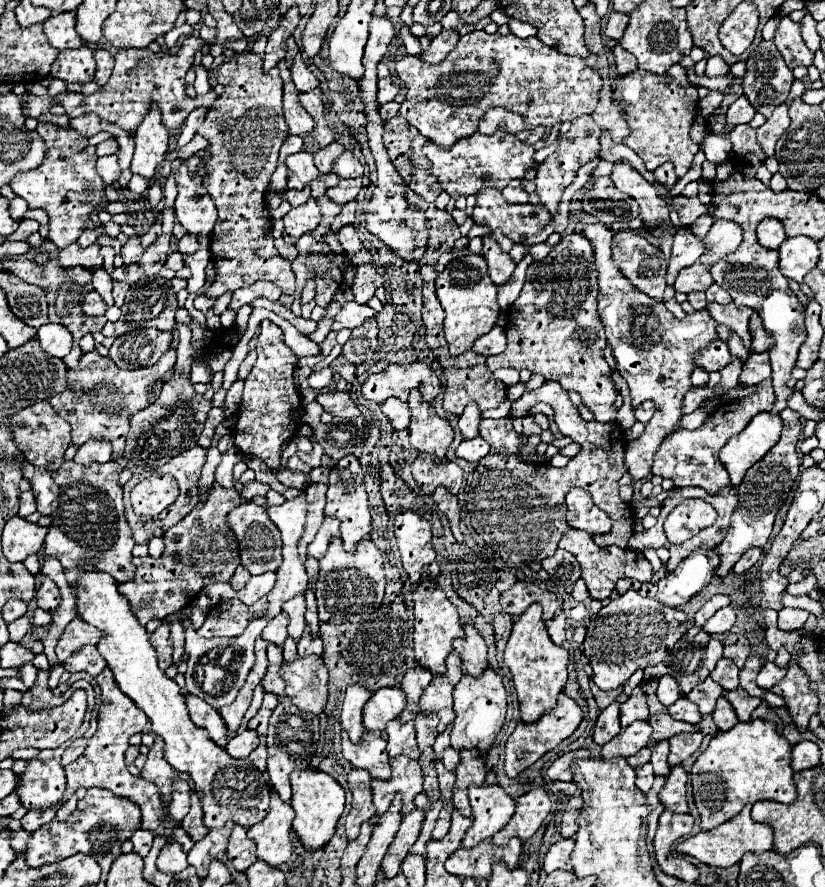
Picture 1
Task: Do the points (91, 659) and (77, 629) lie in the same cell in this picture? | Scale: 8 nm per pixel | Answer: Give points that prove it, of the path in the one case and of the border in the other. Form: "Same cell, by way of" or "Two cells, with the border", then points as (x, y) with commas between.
Two cells, with the border (62, 663), (65, 663), (65, 660), (68, 660), (75, 652), (81, 650), (81, 648), (84, 648), (88, 645), (96, 645)

